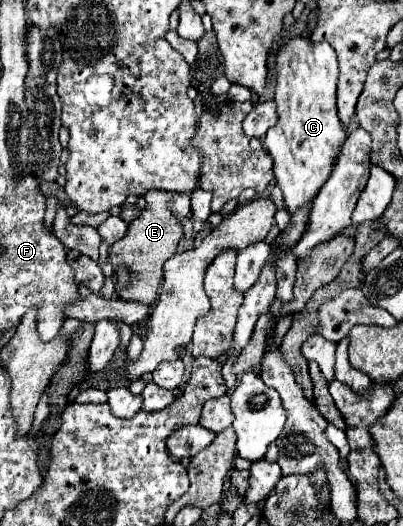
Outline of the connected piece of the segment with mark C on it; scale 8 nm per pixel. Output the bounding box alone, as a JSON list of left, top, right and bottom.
[265,37,345,215]

